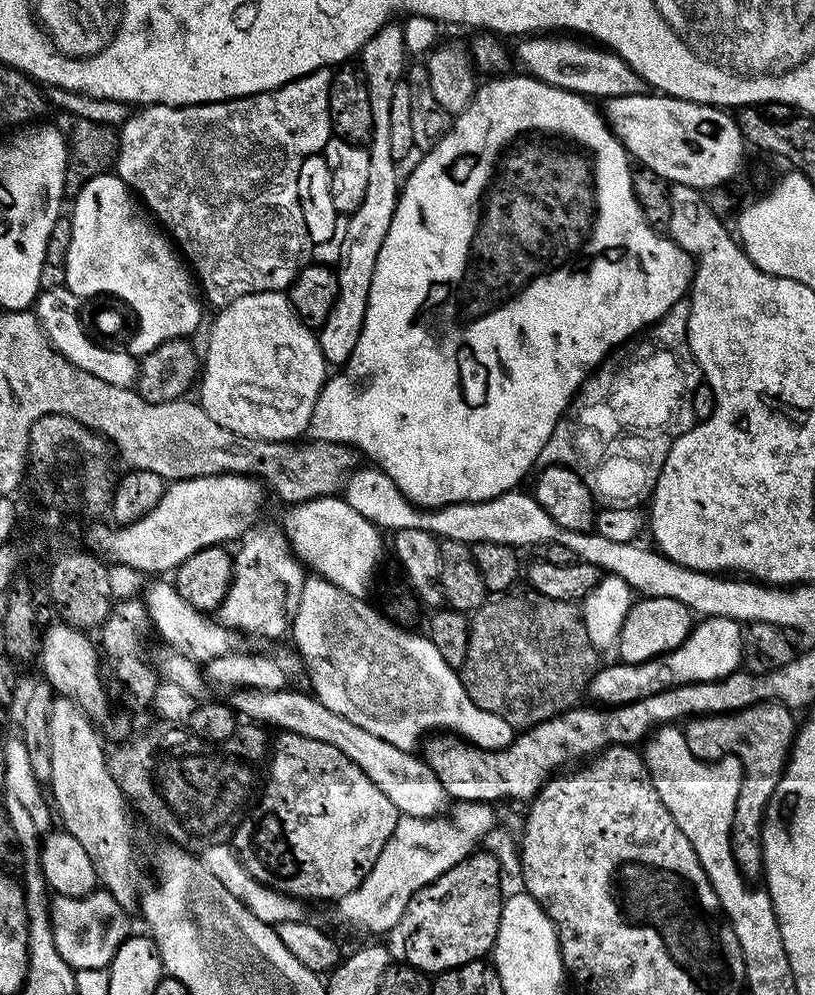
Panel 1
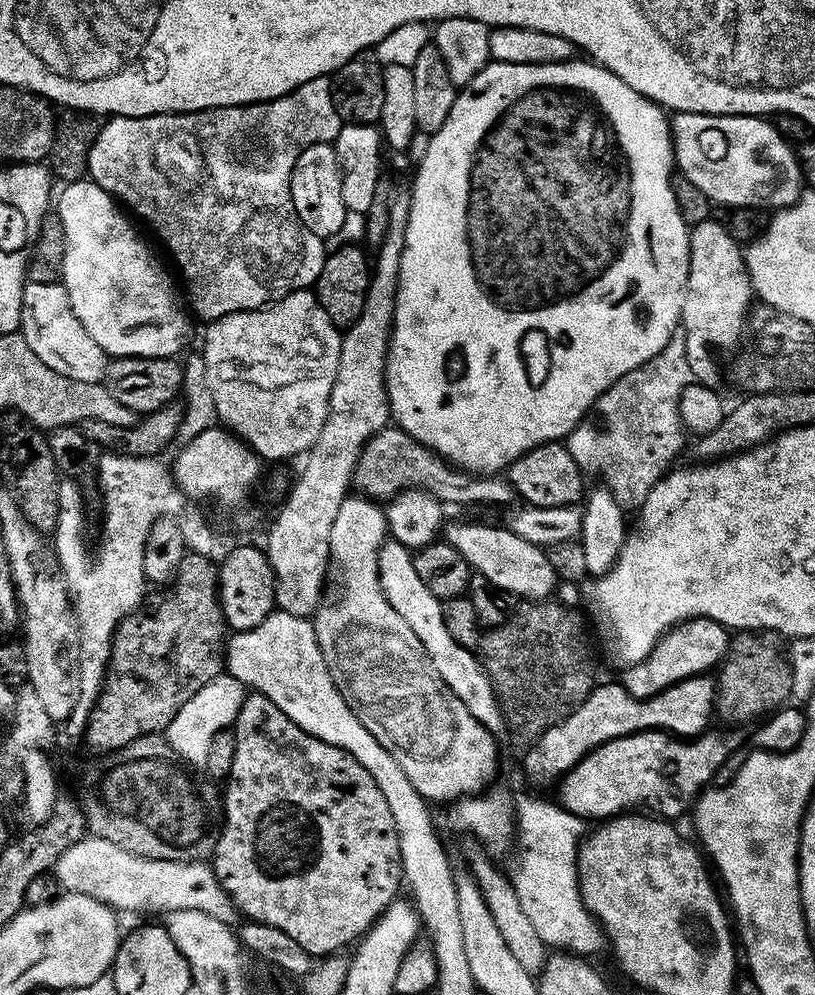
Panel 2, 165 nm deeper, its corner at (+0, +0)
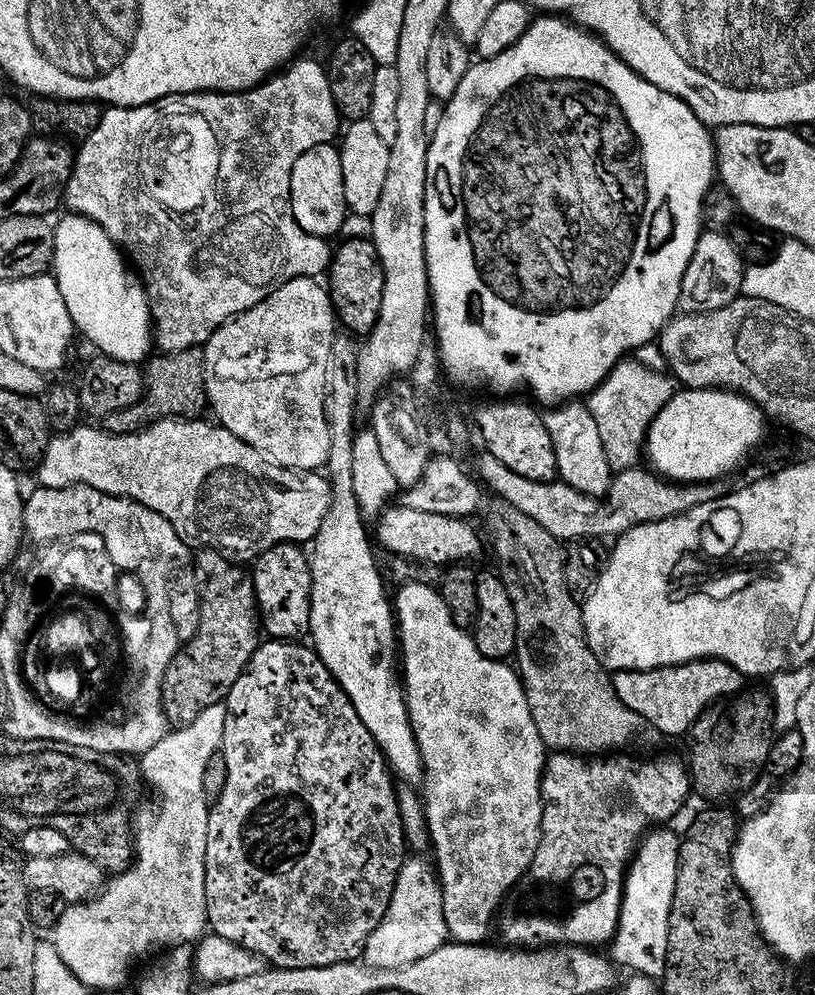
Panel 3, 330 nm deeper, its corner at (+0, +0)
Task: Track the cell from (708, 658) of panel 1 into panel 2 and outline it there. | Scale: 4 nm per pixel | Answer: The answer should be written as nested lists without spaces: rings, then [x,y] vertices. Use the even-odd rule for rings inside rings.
[[[708,674],[686,678],[648,700],[631,696],[623,683],[597,683],[570,715],[527,745],[524,772],[534,787],[544,788],[547,784],[555,785],[587,752],[619,736],[663,730],[677,738],[695,738],[709,727],[708,719],[713,719],[715,698],[716,685]]]

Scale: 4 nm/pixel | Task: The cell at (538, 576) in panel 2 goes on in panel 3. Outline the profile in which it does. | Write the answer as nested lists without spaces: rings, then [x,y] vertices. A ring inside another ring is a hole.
[[[404,503],[389,506],[375,521],[374,540],[388,552],[417,560],[423,566],[447,566],[475,561],[480,552],[480,536],[471,528],[467,519],[446,514],[426,514],[426,510],[410,510]]]

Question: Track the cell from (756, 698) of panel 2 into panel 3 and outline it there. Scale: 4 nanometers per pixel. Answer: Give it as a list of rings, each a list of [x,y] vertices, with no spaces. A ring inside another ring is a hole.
[[[741,691],[731,697],[727,702],[717,703],[704,711],[699,718],[688,727],[686,741],[688,740],[688,756],[686,767],[690,777],[690,784],[704,796],[709,796],[709,801],[724,802],[727,796],[748,788],[756,780],[756,775],[762,772],[767,765],[768,755],[772,749],[774,739],[774,725],[772,722],[772,697],[767,691],[748,692]]]

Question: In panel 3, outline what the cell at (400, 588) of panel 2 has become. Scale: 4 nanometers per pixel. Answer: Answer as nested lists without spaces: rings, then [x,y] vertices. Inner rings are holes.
[[[423,583],[404,584],[397,590],[396,596],[394,592],[394,624],[398,629],[398,652],[399,655],[400,652],[404,655],[402,687],[404,698],[408,701],[408,720],[412,724],[424,763],[422,799],[428,823],[430,852],[436,855],[434,871],[440,881],[442,910],[446,918],[448,934],[453,941],[458,943],[482,944],[489,939],[488,931],[493,931],[494,921],[497,919],[502,901],[509,895],[510,889],[520,877],[527,873],[530,862],[534,858],[534,850],[538,850],[542,830],[542,806],[544,805],[540,800],[540,779],[544,773],[546,749],[534,726],[534,718],[530,714],[530,706],[526,702],[524,686],[520,682],[517,669],[512,666],[507,668],[507,663],[491,660],[481,654],[478,646],[472,641],[471,635],[465,629],[454,626],[450,618],[450,610],[446,610],[446,602],[442,602],[439,591],[431,583]]]

